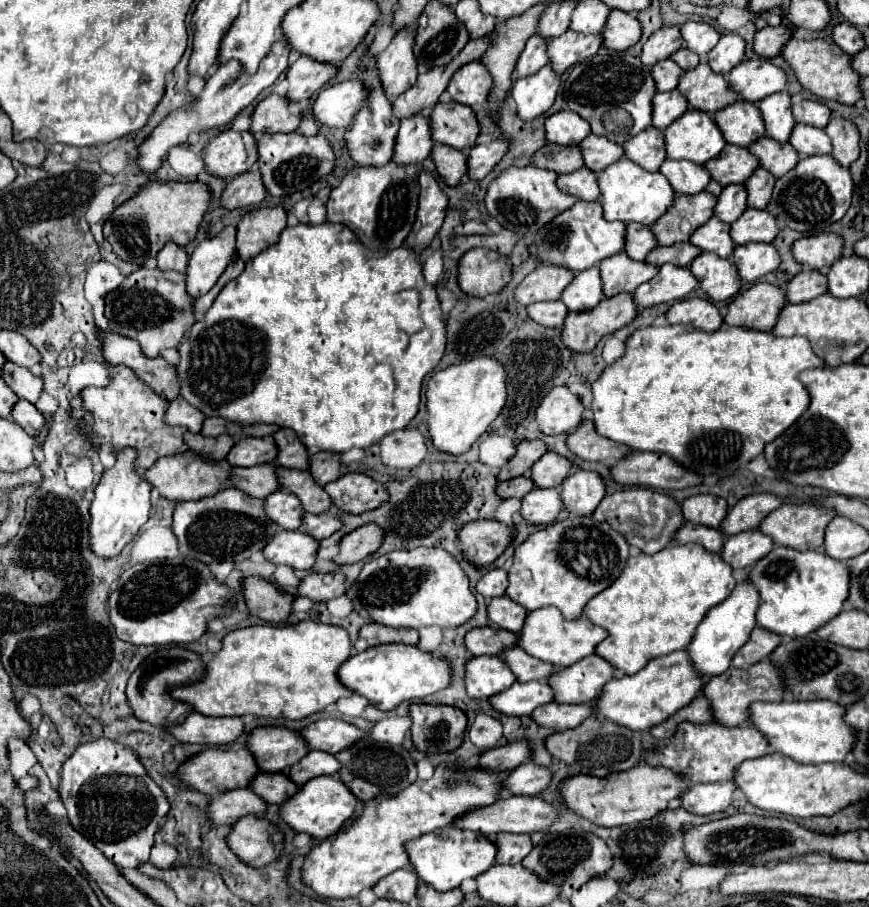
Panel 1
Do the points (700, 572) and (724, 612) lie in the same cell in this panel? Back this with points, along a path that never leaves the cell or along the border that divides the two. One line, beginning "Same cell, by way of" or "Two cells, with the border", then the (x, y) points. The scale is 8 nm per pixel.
Two cells, with the border (687, 649), (690, 642), (694, 639), (697, 627), (706, 617), (706, 614), (714, 606), (726, 600), (737, 584)

